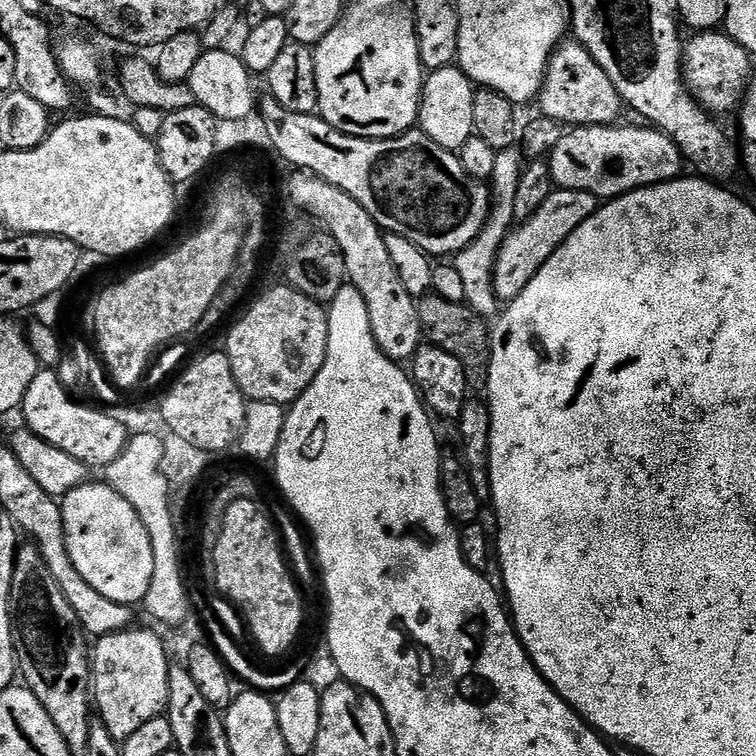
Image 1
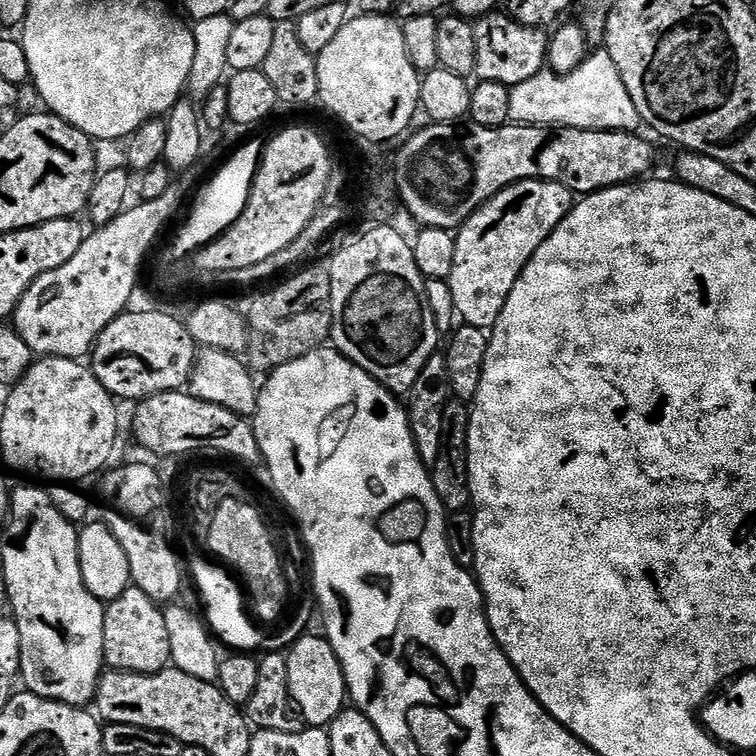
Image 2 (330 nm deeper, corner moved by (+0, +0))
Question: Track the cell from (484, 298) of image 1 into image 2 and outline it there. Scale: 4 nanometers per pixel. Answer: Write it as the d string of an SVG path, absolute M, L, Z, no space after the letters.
M606 50L593 51L582 66L578 66L576 70L565 76L545 70L526 82L511 85L511 90L510 114L512 120L518 124L593 128L593 130L602 130L603 132L636 132L642 124L638 110L622 82L622 74L618 74L618 66L614 66L614 58L610 58L610 54Z

